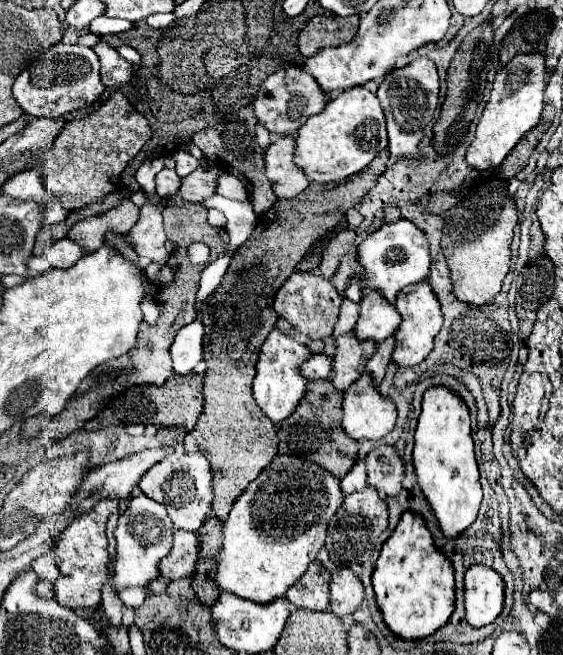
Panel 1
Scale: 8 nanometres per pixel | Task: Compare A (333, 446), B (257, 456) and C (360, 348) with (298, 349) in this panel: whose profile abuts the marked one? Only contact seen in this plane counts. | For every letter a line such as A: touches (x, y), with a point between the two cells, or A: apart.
A: touches (297, 405)
B: touches (254, 378)
C: apart

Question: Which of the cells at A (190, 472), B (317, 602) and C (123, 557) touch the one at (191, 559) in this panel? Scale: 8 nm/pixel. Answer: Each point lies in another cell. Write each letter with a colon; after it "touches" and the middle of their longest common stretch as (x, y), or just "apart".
A: touches (186, 530)
B: apart
C: touches (167, 553)

